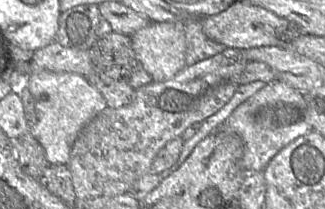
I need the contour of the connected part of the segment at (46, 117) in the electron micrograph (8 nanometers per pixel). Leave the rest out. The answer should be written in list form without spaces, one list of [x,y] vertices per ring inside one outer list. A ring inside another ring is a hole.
[[[51,71],[32,72],[25,82],[35,100],[36,121],[30,133],[44,148],[50,165],[67,165],[72,145],[81,129],[107,107],[102,94],[86,76]]]

